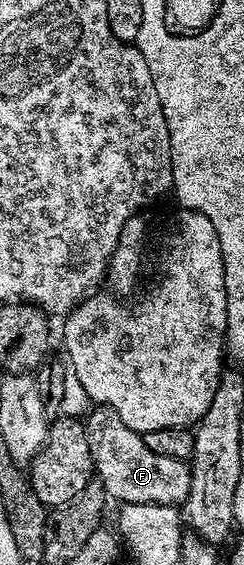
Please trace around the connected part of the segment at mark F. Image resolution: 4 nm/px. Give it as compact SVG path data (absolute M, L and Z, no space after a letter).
M97 405L86 417L88 427L88 439L90 440L90 452L95 477L100 478L105 486L105 492L109 499L117 498L117 503L127 504L158 504L159 506L179 507L188 501L190 484L192 480L192 467L188 462L174 460L170 456L158 456L158 452L150 452L144 443L144 435L136 430L131 430L124 421L109 406Z

